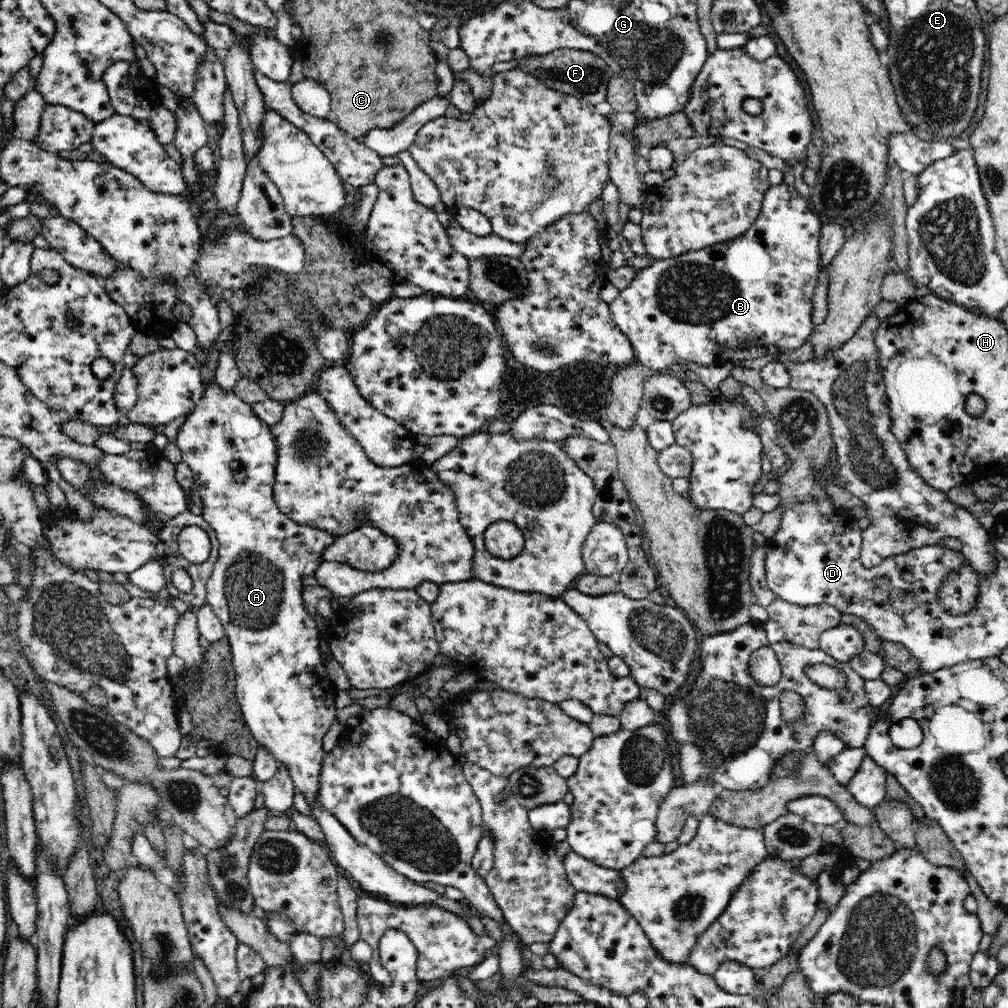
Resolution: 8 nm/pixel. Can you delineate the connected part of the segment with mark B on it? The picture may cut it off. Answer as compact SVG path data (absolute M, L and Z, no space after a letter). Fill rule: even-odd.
M783 182L772 185L765 194L758 219L745 234L734 240L728 240L728 242L713 244L712 247L698 252L688 252L682 256L666 260L656 260L651 266L638 271L632 283L625 290L620 291L620 295L609 306L616 326L631 341L640 363L658 372L675 365L683 369L683 363L686 361L692 361L700 367L714 367L725 371L736 360L753 360L770 353L792 352L793 348L800 348L808 340L809 333L815 326L812 322L812 298L821 272L820 236L823 224L821 218L816 216L816 212L812 212L809 200L800 195L794 189L793 184Z

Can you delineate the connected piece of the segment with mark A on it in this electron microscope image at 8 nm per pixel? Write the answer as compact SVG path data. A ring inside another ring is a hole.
M213 377L211 381L204 384L203 395L199 400L199 404L196 405L191 413L187 414L185 422L180 426L176 444L181 450L182 460L190 469L192 469L192 474L194 475L195 484L198 486L206 486L206 488L200 488L198 494L202 498L202 502L206 502L202 506L201 515L204 517L204 520L215 530L216 536L219 540L219 552L218 558L214 564L214 569L211 572L210 578L207 580L206 584L206 602L207 605L212 608L216 613L216 616L221 620L223 627L225 628L225 636L228 637L228 642L230 643L231 648L231 657L233 662L234 670L234 690L236 691L237 704L240 705L241 716L243 717L244 723L248 726L249 732L253 735L253 738L262 746L268 749L272 755L277 758L277 761L286 765L288 767L288 773L292 777L292 783L296 786L296 792L301 793L305 796L310 808L311 816L316 819L316 822L321 826L323 830L324 837L326 837L326 842L323 844L330 853L330 856L334 859L334 862L339 866L341 871L345 873L355 885L364 891L372 892L373 894L379 895L380 898L385 899L386 901L392 901L394 903L405 903L408 905L416 904L436 904L440 908L447 909L448 912L456 913L456 916L468 920L468 916L473 913L473 910L470 908L468 903L465 901L457 902L456 900L446 897L446 895L440 895L430 888L421 886L420 883L414 882L402 875L399 875L392 867L389 867L380 856L374 855L374 852L370 852L368 848L361 846L356 843L356 840L353 840L352 834L348 832L348 829L334 817L330 815L328 811L324 811L324 807L320 807L316 803L316 792L318 785L320 785L320 774L322 769L322 764L326 752L323 748L323 738L326 733L329 731L331 724L335 720L336 712L336 693L337 689L332 684L332 680L328 677L328 672L326 672L326 665L322 660L320 650L320 641L321 636L319 631L316 628L316 621L312 616L306 611L306 604L303 603L303 590L302 590L302 576L313 576L316 568L319 567L319 564L324 561L322 557L322 552L325 548L328 548L331 544L335 543L335 533L329 532L326 529L322 528L312 528L311 526L306 526L298 524L296 521L291 520L291 517L286 516L283 512L280 512L276 502L273 497L273 484L275 481L275 472L277 465L277 456L278 448L275 445L275 437L271 433L270 427L264 421L260 420L259 416L256 416L256 413L253 412L251 405L242 401L240 397L232 391L222 391L220 390L220 385L216 383L216 377Z

